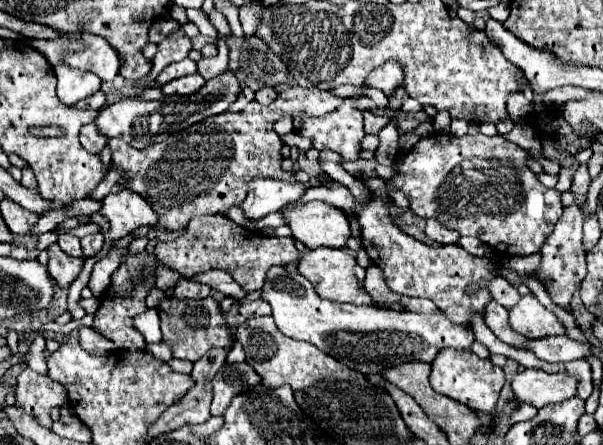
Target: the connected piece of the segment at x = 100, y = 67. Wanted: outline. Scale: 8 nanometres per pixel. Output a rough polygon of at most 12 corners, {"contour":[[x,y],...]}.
{"contour":[[88,32],[36,40],[52,66],[94,72],[104,82],[120,70],[108,40]]}

